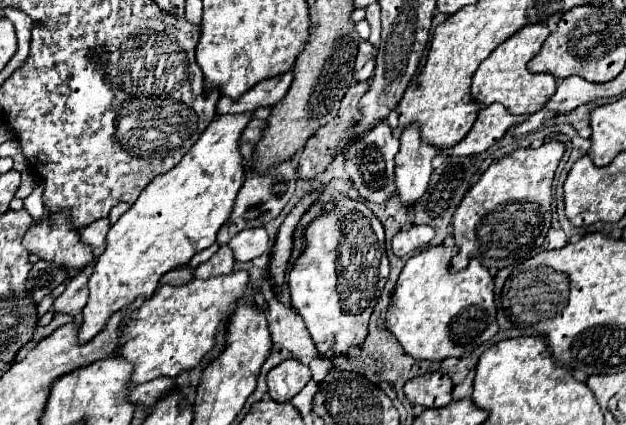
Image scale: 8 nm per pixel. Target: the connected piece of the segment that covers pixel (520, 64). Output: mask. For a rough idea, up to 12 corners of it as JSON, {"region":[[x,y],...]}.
{"region":[[526,25],[482,61],[472,83],[480,105],[534,115],[556,77],[526,65],[550,29]]}

